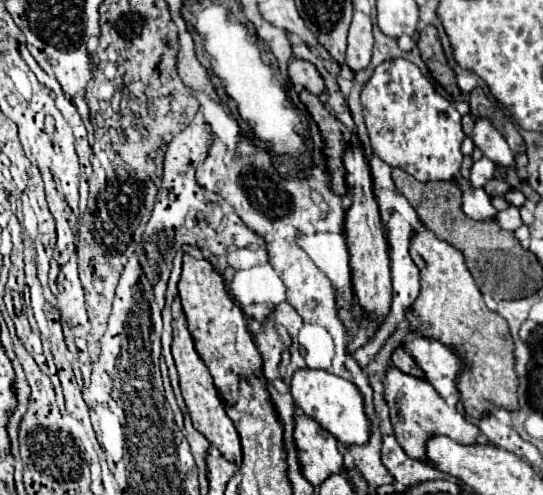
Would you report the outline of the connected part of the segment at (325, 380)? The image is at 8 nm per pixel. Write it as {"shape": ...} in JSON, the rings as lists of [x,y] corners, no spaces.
{"shape":[[[299,369],[291,381],[291,395],[295,403],[309,413],[323,429],[327,429],[335,439],[345,445],[363,445],[369,439],[369,419],[363,411],[363,397],[359,389],[337,375],[331,375],[323,369]]]}

